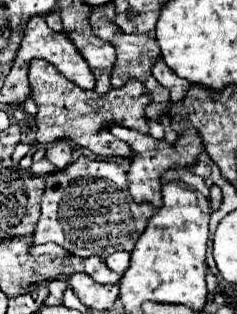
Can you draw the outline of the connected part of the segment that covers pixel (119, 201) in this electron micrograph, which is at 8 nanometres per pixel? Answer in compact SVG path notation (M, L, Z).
M79 156L67 168L45 176L41 216L33 234L33 244L55 242L83 258L107 258L117 250L131 252L153 212L153 204L135 202L131 198L127 190L127 174L121 164Z

